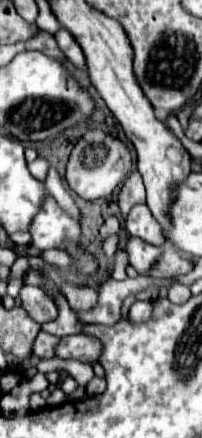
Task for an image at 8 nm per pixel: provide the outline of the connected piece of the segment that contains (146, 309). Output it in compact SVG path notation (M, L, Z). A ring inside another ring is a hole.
M134 302L130 308L130 320L132 322L144 322L152 314L152 302Z

